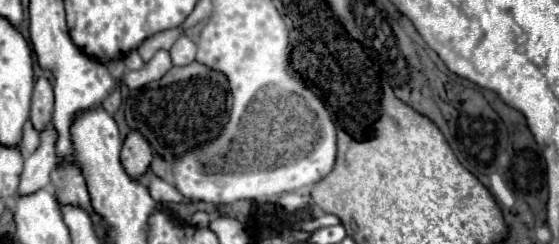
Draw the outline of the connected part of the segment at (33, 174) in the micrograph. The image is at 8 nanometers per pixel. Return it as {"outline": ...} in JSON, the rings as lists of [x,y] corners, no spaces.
{"outline":[[[48,127],[46,131],[40,133],[40,137],[42,137],[42,145],[32,155],[28,155],[24,161],[18,197],[32,195],[50,185],[50,173],[54,171],[56,161],[58,161],[56,151],[54,151],[56,133],[52,127]]]}

